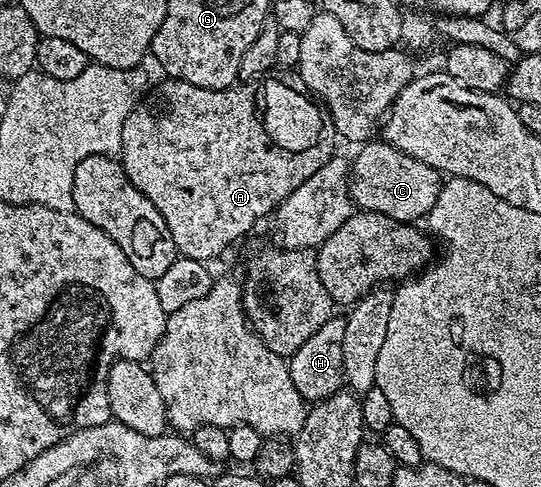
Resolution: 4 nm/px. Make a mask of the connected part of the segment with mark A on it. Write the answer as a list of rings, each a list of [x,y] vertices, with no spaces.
[[[270,74],[256,82],[241,82],[223,90],[207,90],[203,86],[191,86],[191,82],[165,78],[158,88],[157,85],[150,87],[147,95],[135,106],[135,110],[131,110],[127,122],[123,122],[123,142],[119,153],[123,170],[135,190],[144,194],[151,206],[155,206],[159,214],[163,214],[163,222],[167,222],[180,255],[192,260],[213,262],[220,252],[227,251],[240,236],[247,235],[256,226],[257,220],[276,210],[291,193],[303,186],[303,182],[307,182],[307,178],[311,178],[311,174],[315,174],[315,170],[319,170],[319,166],[323,166],[335,154],[336,148],[333,147],[339,144],[339,137],[332,118],[323,111],[322,105],[308,91],[300,87],[292,88],[275,77],[276,75]]]

